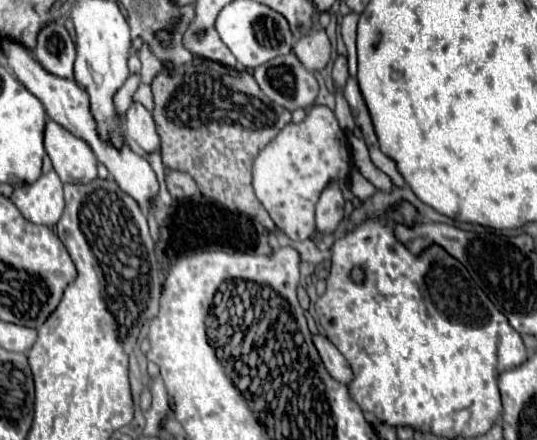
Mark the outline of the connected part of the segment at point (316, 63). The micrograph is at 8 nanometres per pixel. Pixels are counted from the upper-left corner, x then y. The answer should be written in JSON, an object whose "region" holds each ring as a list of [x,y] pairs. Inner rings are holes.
{"region":[[[326,30],[312,32],[304,38],[300,38],[294,46],[294,54],[304,62],[308,70],[322,70],[330,60],[330,40],[326,36]]]}

